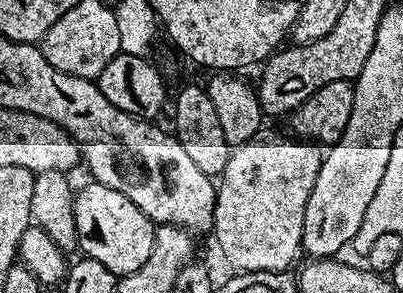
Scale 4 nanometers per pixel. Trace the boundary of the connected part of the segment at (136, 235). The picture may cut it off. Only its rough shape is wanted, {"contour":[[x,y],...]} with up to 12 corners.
{"contour":[[95,180],[72,199],[79,253],[117,276],[154,252],[156,223]]}

